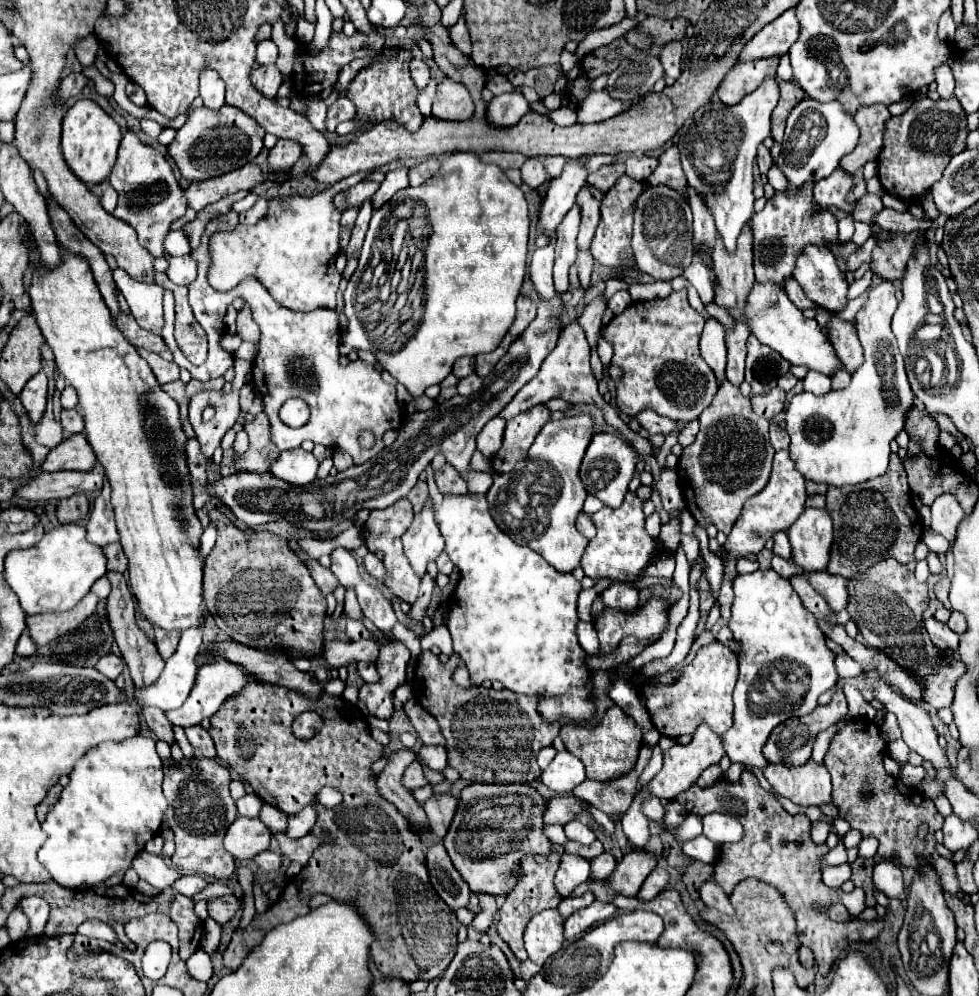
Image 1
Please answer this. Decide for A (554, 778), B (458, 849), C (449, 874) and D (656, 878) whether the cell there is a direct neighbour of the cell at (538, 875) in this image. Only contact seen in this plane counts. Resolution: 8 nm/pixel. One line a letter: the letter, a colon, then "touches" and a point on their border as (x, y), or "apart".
A: apart
B: touches (519, 865)
C: apart
D: apart

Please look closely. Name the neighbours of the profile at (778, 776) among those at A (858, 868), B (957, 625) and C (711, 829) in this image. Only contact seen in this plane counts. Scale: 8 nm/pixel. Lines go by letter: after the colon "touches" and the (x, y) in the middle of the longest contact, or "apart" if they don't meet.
A: apart
B: apart
C: apart

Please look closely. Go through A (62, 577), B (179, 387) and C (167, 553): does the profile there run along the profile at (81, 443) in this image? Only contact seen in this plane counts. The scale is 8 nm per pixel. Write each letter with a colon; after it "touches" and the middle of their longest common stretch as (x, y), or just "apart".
A: apart
B: apart
C: touches (90, 447)

